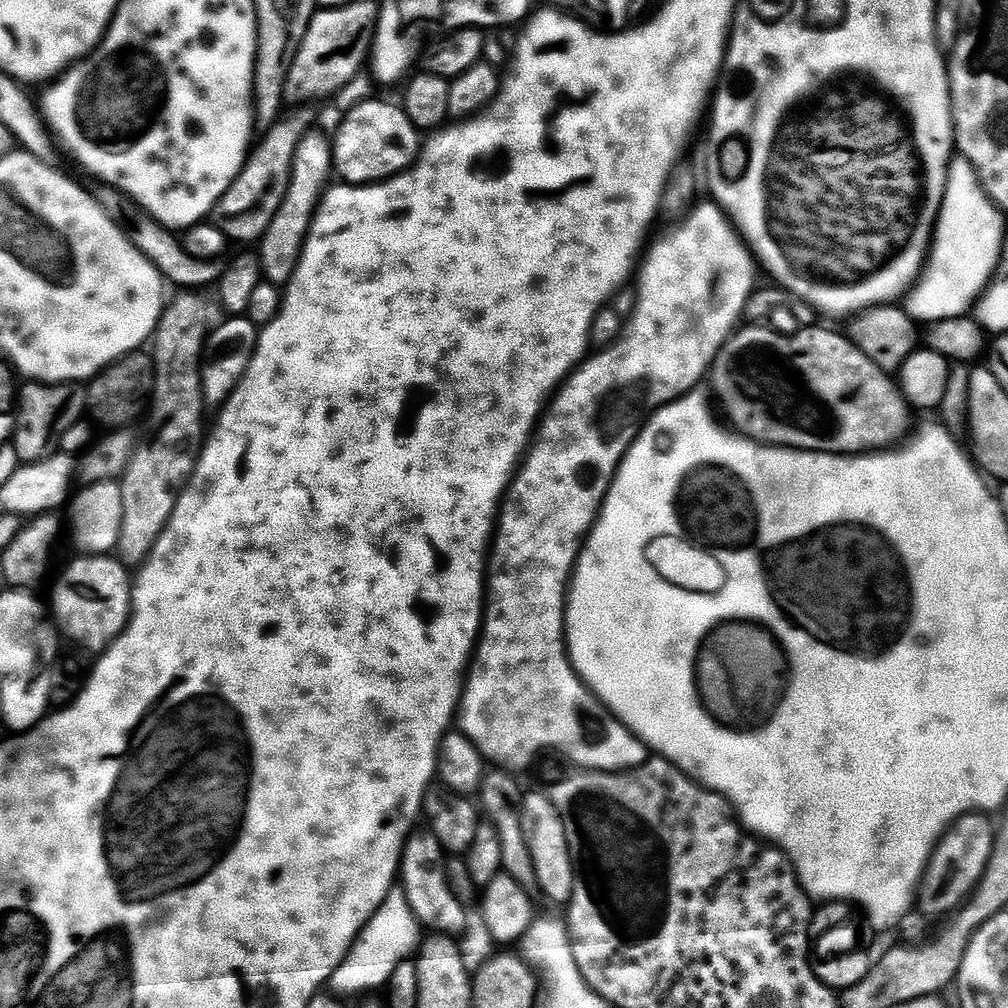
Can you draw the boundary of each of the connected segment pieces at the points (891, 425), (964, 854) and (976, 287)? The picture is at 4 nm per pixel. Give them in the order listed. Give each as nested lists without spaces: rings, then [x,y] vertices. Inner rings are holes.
[[[741,327],[720,349],[710,369],[712,388],[728,415],[727,423],[739,435],[774,448],[871,454],[891,449],[909,431],[910,405],[897,381],[895,384],[893,377],[876,366],[847,335],[839,336],[828,328],[804,328],[793,336],[783,336],[772,328],[748,327],[752,328]],[[744,356],[752,363],[749,372],[744,372]]]
[[[984,814],[962,816],[940,839],[918,889],[916,906],[924,915],[930,918],[947,917],[975,892],[992,853],[994,828],[988,825],[988,820],[989,817]]]
[[[955,158],[946,166],[944,196],[925,266],[902,304],[912,320],[920,324],[965,317],[991,283],[1005,247],[1005,215],[985,195],[969,161]]]

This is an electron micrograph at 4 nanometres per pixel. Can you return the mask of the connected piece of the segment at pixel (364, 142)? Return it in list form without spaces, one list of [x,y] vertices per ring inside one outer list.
[[[371,98],[356,105],[342,120],[344,121],[341,122],[340,129],[336,132],[336,140],[334,136],[332,144],[334,168],[338,176],[340,172],[339,179],[341,181],[353,186],[369,186],[377,182],[384,182],[389,178],[398,177],[416,164],[422,151],[422,136],[410,122],[410,118],[404,113],[403,107],[399,103],[387,104],[384,100]]]

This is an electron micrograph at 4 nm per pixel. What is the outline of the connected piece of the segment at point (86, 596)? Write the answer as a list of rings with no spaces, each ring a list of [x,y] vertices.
[[[84,554],[79,557],[60,576],[56,589],[52,592],[50,612],[54,617],[54,624],[61,633],[64,632],[76,644],[89,648],[95,654],[103,653],[117,640],[128,627],[128,618],[132,615],[132,585],[133,577],[129,569],[119,559],[108,554]]]

